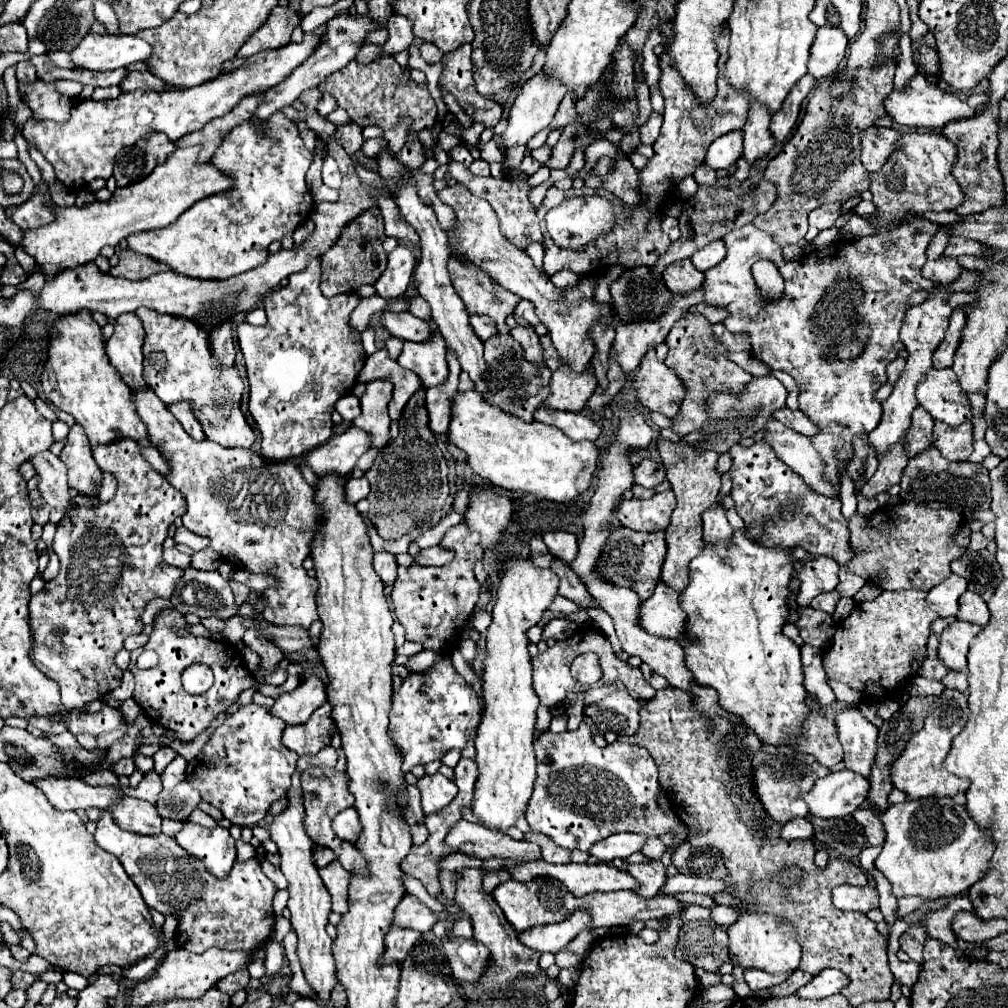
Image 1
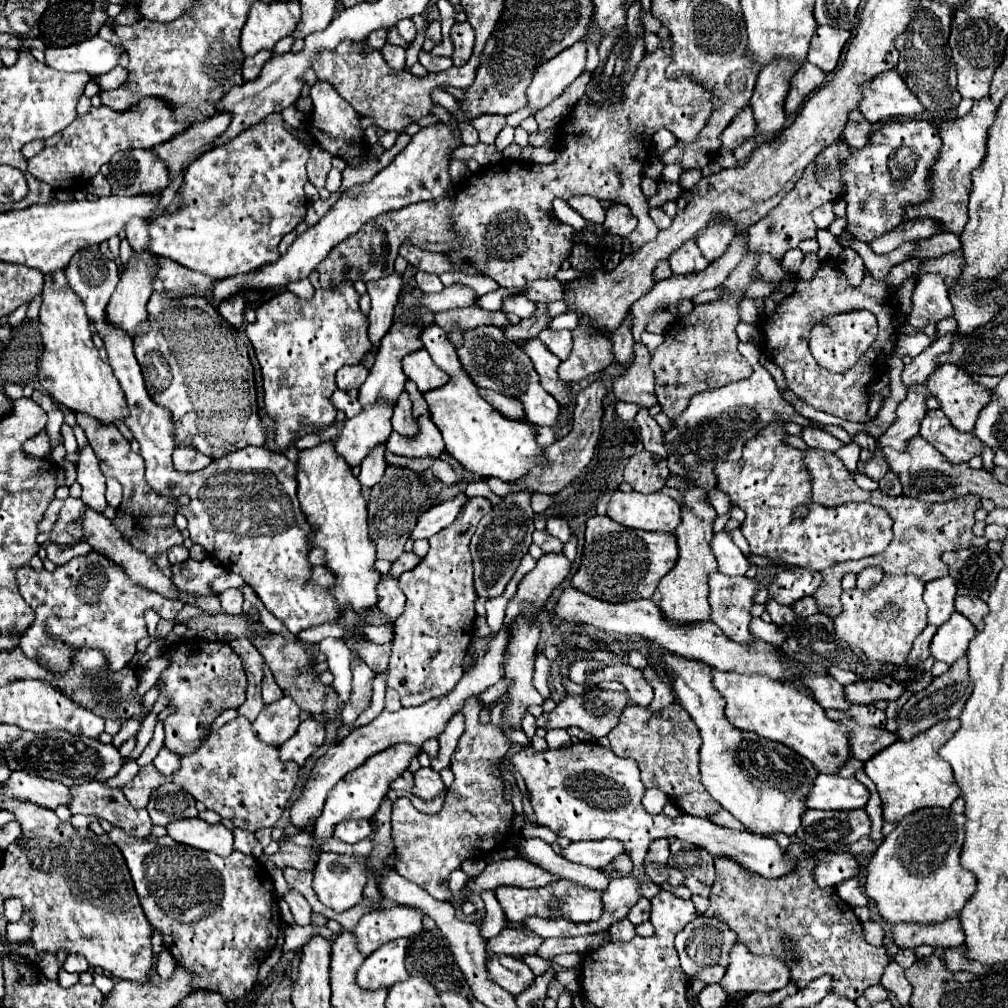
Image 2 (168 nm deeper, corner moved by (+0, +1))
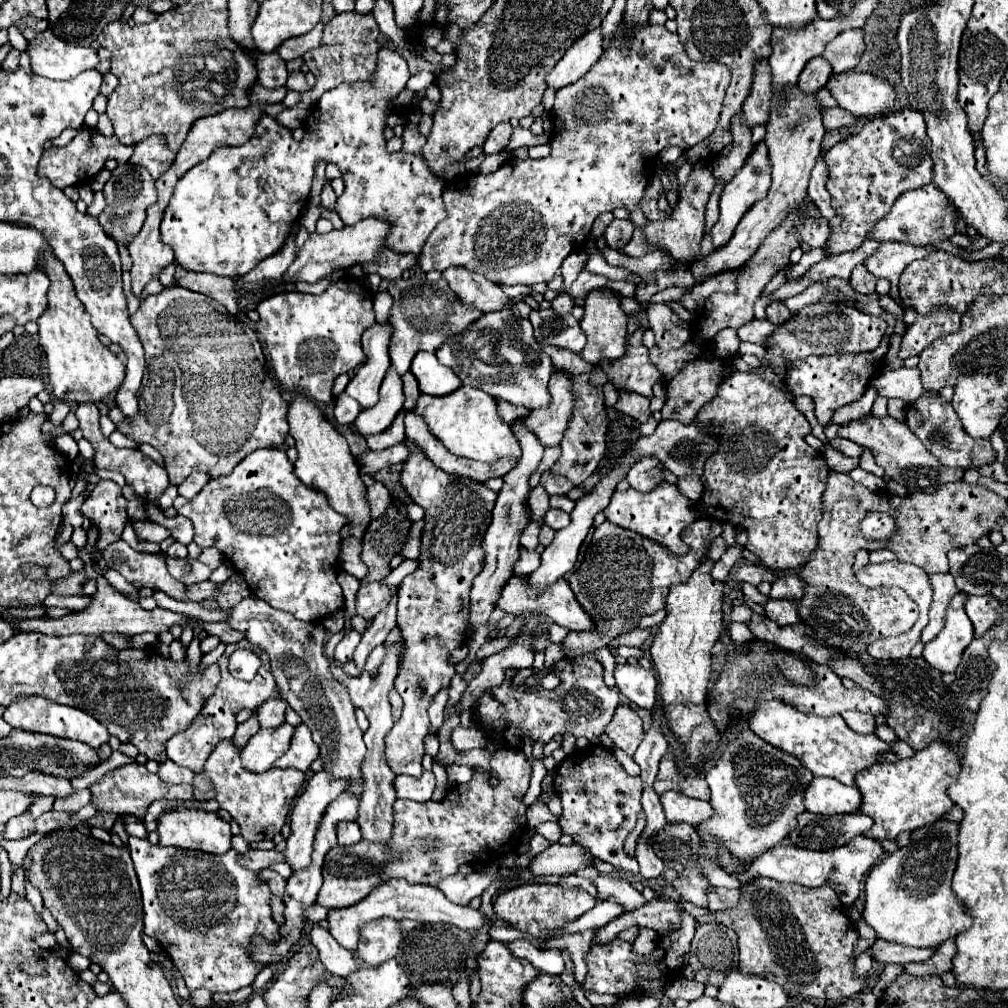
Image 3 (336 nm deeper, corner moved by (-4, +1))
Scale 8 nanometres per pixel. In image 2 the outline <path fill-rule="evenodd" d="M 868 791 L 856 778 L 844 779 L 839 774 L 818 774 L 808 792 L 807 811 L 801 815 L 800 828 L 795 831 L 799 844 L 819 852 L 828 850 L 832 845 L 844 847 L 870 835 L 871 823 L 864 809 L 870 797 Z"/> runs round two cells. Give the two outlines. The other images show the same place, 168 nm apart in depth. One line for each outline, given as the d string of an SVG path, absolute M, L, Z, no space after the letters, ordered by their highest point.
M818 774L806 799L807 810L849 811L864 809L870 797L869 790L856 778L840 777L839 774Z
M809 809L801 815L800 828L795 831L801 846L815 852L832 845L850 845L870 835L870 819L865 809L849 811Z

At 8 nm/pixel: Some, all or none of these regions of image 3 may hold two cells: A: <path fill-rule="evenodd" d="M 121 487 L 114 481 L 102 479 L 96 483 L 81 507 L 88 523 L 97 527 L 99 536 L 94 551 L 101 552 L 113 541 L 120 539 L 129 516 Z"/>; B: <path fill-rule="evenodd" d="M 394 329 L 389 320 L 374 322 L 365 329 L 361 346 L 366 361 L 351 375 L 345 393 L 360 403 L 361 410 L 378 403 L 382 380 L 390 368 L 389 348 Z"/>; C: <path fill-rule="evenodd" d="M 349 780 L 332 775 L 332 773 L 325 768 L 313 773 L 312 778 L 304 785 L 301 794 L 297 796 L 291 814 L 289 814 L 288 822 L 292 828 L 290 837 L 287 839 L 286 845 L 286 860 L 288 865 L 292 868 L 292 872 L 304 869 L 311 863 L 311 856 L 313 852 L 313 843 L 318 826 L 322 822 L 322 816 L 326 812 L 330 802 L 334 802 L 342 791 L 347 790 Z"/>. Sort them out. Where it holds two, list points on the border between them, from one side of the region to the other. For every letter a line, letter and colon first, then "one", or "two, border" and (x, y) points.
A: one
B: one
C: one

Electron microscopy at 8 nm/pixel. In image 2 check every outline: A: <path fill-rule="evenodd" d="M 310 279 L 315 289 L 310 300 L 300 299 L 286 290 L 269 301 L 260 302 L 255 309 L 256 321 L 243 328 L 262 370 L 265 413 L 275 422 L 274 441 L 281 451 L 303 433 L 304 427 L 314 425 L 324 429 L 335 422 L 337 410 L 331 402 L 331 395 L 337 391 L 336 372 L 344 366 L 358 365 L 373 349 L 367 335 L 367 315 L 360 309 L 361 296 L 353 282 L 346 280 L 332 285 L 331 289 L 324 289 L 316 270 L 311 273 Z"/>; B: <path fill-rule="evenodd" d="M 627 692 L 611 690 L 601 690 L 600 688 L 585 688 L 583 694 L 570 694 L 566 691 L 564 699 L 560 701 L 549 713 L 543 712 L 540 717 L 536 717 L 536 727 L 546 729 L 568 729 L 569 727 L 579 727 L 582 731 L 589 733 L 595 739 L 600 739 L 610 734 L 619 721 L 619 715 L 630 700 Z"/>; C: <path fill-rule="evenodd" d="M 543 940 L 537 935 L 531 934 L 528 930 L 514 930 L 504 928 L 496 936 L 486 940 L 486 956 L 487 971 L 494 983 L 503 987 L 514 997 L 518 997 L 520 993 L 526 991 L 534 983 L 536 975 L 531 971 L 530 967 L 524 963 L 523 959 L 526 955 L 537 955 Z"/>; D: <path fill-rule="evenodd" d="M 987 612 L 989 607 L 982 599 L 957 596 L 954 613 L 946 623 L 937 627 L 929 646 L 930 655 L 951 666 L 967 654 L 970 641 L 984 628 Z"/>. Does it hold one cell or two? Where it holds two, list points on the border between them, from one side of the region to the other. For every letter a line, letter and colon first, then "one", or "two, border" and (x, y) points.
A: one
B: one
C: two, border (487, 960), (495, 954), (505, 954), (522, 960)
D: two, border (955, 610), (967, 620), (977, 631)

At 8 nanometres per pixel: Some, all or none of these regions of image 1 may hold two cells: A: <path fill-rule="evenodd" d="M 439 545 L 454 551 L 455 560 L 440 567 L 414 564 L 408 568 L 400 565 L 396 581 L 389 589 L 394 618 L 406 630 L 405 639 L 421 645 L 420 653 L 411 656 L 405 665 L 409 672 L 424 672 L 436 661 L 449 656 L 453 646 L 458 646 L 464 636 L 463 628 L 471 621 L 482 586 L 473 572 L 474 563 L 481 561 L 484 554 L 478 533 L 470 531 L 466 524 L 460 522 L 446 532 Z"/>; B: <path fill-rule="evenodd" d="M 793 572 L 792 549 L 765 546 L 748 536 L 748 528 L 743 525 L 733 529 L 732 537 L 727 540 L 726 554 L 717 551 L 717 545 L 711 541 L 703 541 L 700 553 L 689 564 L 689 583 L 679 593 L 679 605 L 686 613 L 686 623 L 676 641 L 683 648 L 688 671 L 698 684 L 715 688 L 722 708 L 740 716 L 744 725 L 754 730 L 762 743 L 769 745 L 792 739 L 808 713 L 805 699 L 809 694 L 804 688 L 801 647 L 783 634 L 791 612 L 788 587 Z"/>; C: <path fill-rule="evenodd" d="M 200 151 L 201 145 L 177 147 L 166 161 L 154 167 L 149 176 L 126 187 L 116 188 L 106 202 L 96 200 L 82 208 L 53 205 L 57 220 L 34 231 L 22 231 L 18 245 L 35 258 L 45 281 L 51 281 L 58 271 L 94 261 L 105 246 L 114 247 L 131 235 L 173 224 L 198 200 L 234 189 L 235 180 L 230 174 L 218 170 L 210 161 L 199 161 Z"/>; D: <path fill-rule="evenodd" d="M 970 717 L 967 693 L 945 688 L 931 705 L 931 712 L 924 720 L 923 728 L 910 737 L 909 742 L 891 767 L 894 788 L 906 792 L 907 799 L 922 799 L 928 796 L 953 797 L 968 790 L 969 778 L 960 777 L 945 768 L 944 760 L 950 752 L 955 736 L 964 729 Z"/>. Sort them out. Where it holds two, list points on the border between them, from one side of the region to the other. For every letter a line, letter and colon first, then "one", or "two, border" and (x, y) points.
A: one
B: one
C: one
D: one

